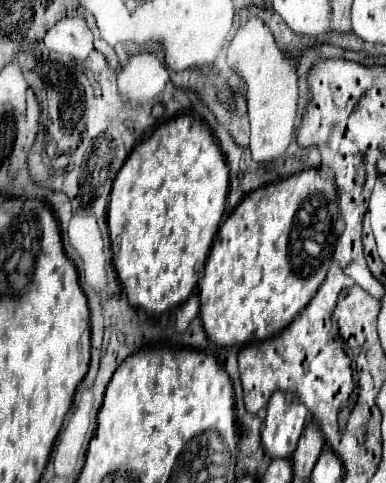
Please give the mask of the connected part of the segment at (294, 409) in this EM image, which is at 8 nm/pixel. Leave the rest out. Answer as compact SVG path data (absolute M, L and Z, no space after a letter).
M274 393L262 427L262 445L272 459L290 459L304 431L308 409L300 401L286 401L286 393Z

